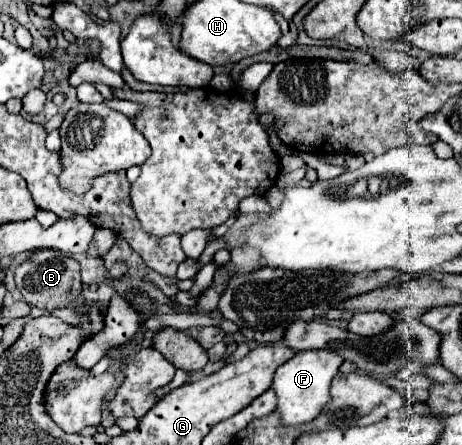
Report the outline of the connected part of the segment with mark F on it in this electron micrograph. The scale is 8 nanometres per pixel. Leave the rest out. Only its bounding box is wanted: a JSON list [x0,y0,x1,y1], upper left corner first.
[273,350,343,426]

